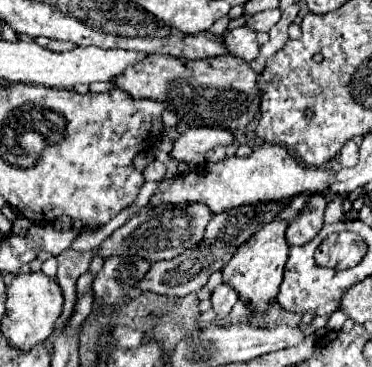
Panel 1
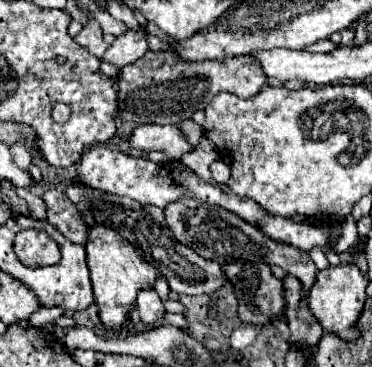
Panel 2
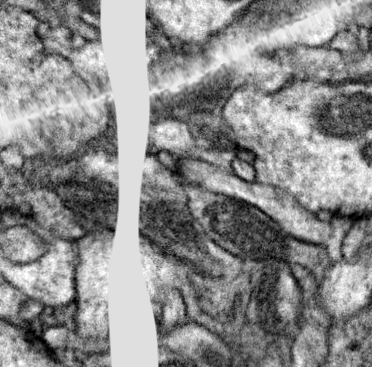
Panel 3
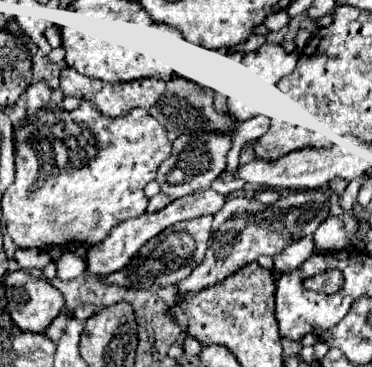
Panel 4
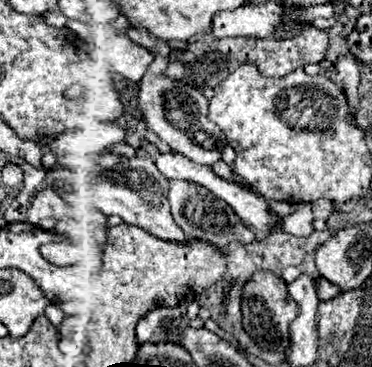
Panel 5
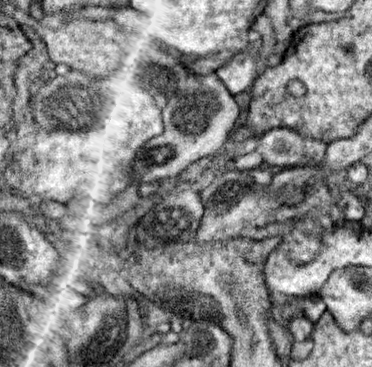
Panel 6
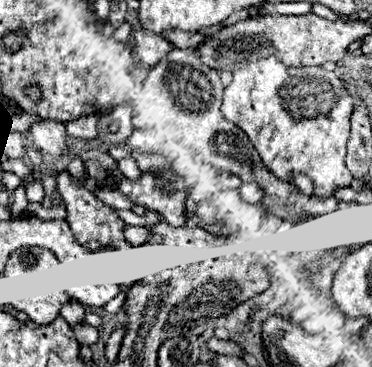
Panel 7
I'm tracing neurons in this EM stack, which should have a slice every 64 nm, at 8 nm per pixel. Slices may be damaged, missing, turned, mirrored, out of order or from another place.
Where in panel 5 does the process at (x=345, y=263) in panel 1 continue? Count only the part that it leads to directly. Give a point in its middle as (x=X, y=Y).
(x=62, y=254)

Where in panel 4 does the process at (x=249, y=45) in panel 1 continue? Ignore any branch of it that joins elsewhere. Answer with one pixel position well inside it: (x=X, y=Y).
(x=269, y=63)

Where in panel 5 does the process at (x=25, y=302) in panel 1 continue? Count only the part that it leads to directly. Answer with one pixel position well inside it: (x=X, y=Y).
(x=347, y=259)

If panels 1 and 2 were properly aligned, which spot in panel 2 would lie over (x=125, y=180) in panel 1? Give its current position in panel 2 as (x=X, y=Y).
(x=246, y=180)

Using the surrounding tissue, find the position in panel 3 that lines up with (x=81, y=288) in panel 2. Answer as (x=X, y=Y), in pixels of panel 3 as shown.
(x=62, y=287)

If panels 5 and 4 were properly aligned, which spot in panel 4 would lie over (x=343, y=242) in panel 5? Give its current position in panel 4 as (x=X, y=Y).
(x=32, y=281)

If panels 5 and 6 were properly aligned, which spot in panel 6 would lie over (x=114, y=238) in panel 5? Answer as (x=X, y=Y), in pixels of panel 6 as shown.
(x=255, y=252)

